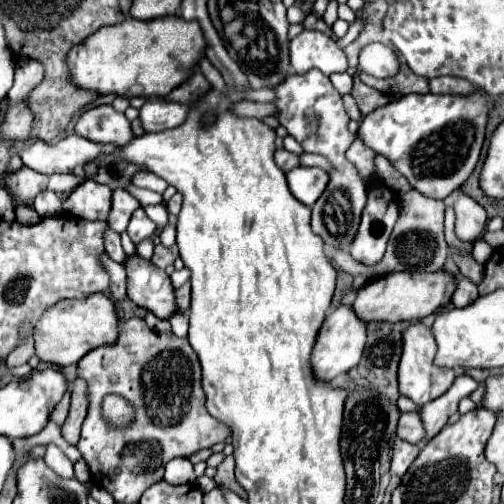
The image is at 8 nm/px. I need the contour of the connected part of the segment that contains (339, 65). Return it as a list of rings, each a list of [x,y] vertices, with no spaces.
[[[319,30],[303,32],[291,40],[291,68],[295,74],[305,74],[311,68],[321,70],[325,76],[347,70],[347,58],[331,36]]]

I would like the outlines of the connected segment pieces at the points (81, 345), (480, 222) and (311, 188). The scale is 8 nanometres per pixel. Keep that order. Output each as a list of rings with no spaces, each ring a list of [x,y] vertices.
[[[93,294],[85,302],[69,302],[69,300],[65,300],[65,302],[59,302],[59,306],[49,308],[41,316],[41,320],[37,322],[33,338],[35,338],[37,356],[43,362],[49,362],[49,364],[55,364],[55,366],[71,366],[71,364],[77,364],[89,350],[113,344],[117,340],[117,336],[119,336],[119,314],[117,314],[115,302],[105,294]]]
[[[461,190],[455,192],[457,194],[457,202],[455,202],[455,234],[459,240],[463,242],[475,242],[481,238],[483,230],[485,230],[485,222],[487,222],[487,214],[485,210],[469,196],[465,196]]]
[[[297,166],[287,174],[291,194],[305,206],[313,206],[329,182],[329,174],[321,168]]]

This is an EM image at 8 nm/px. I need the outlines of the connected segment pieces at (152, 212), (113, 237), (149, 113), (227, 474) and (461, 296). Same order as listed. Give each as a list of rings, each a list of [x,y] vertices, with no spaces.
[[[155,204],[155,206],[143,206],[143,210],[147,212],[147,216],[157,224],[157,226],[165,226],[167,224],[167,210],[163,204]]]
[[[107,230],[105,234],[105,250],[107,250],[107,256],[119,264],[125,264],[127,262],[127,254],[123,252],[121,248],[121,240],[119,240],[119,234]]]
[[[145,102],[139,110],[139,120],[145,132],[161,132],[181,126],[187,118],[187,106],[177,102]]]
[[[227,456],[227,458],[223,460],[223,464],[217,468],[215,482],[217,482],[217,486],[229,488],[229,490],[233,490],[235,494],[239,494],[241,498],[247,498],[247,492],[245,492],[245,490],[243,490],[243,486],[241,486],[241,484],[235,480],[235,474],[233,474],[233,470],[235,470],[233,456]]]
[[[457,276],[457,288],[451,296],[451,302],[455,306],[467,306],[469,302],[477,300],[479,294],[477,294],[477,284],[473,284],[469,278],[465,276]]]

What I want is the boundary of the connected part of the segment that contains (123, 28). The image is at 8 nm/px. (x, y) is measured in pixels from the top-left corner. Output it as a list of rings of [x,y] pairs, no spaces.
[[[163,16],[151,22],[141,22],[141,20],[125,20],[123,24],[117,26],[103,26],[89,38],[85,38],[81,44],[73,46],[67,54],[67,66],[69,66],[69,80],[73,86],[81,90],[89,90],[95,94],[117,94],[123,98],[133,98],[133,96],[167,96],[177,84],[183,84],[187,76],[183,76],[183,66],[193,68],[199,58],[205,54],[205,38],[201,38],[201,28],[197,22],[185,22],[183,18],[177,16]]]

